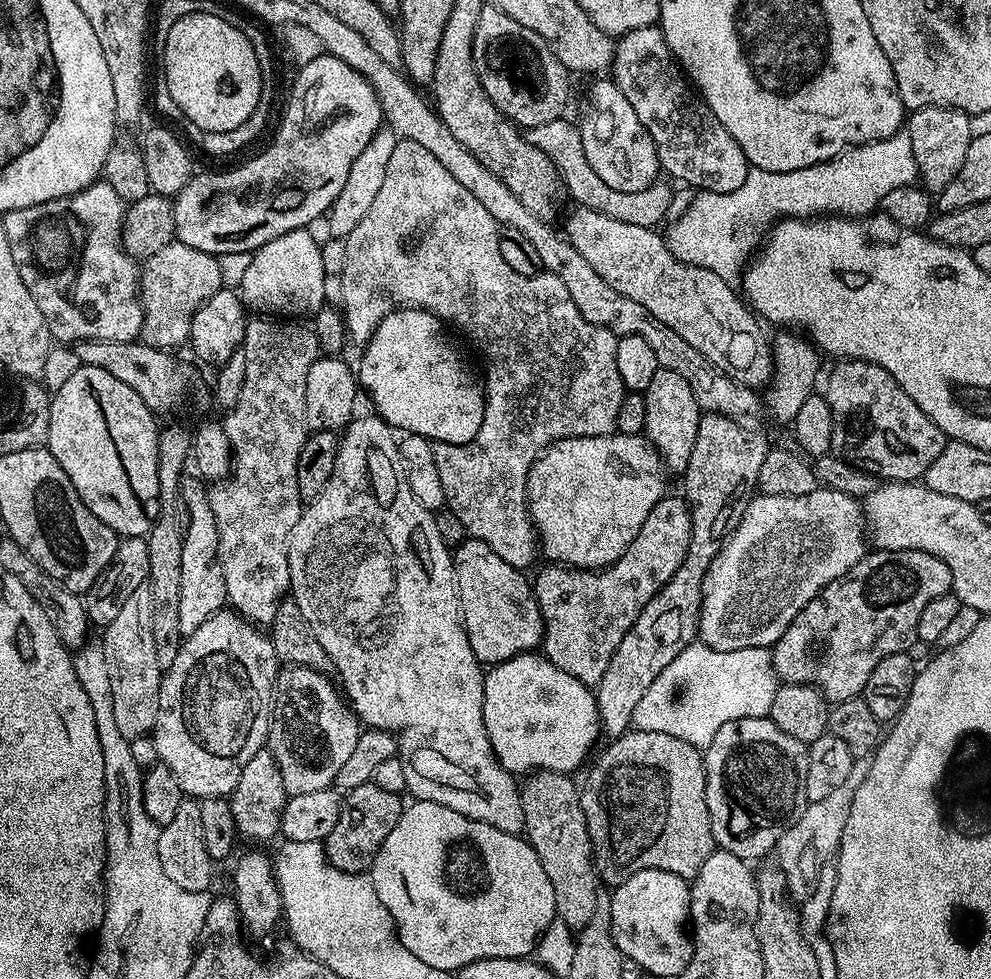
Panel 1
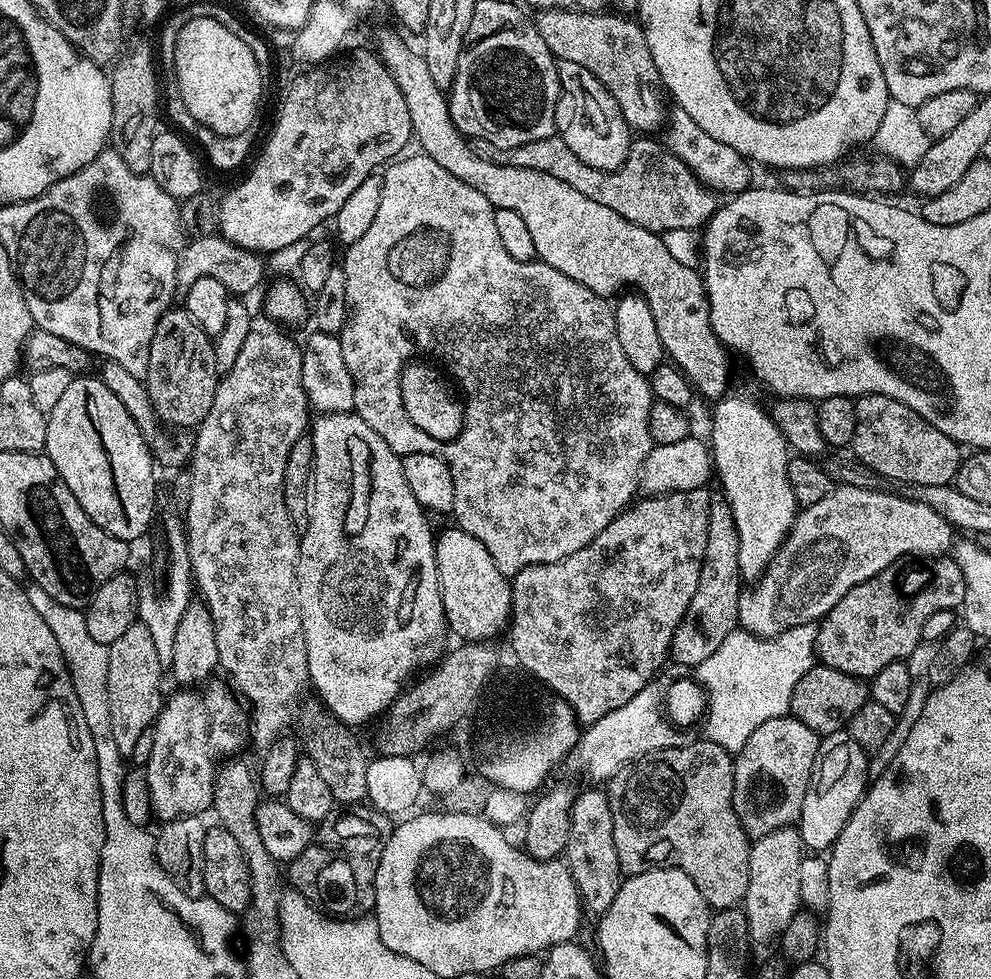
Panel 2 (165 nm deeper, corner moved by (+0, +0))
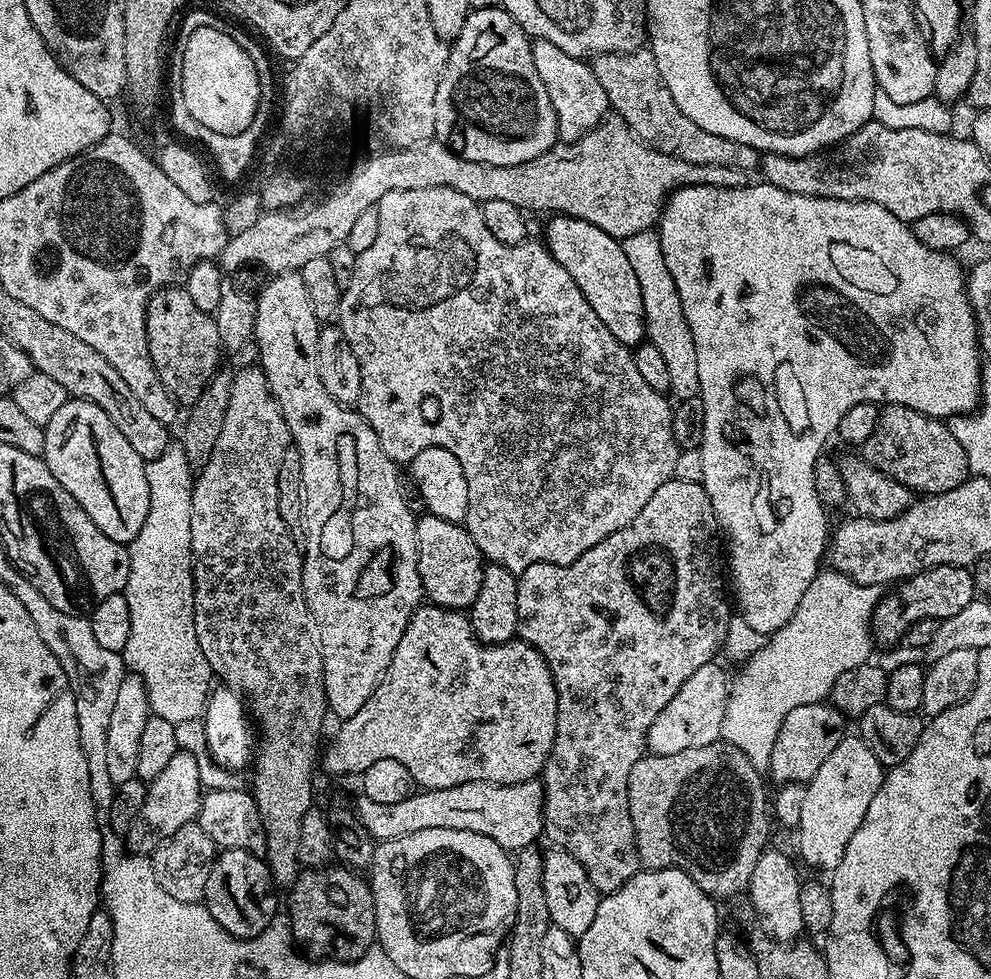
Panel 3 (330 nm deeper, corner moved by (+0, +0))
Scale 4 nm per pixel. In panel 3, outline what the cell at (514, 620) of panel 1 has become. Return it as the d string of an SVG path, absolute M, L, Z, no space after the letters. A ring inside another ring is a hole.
M421 515L416 521L416 553L425 597L438 608L471 609L474 598L478 598L478 586L482 586L486 561L467 527L437 516Z

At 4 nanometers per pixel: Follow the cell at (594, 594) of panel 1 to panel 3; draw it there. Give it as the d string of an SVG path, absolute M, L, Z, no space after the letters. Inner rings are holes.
M675 478L668 480L658 490L654 490L654 498L638 510L638 518L634 518L626 526L622 526L614 534L602 538L598 546L590 546L586 554L582 554L574 562L569 564L535 564L526 566L524 572L518 576L518 626L516 631L519 639L534 645L546 658L546 666L550 666L554 686L558 694L558 722L556 723L556 737L552 743L552 749L548 755L548 761L544 763L542 783L544 785L544 830L543 835L549 836L553 845L559 846L569 852L582 864L582 870L590 878L590 882L596 887L596 891L607 894L618 890L636 873L641 871L640 855L636 849L634 838L634 822L630 818L630 806L628 805L628 779L634 762L638 762L646 752L646 741L650 726L654 726L654 720L658 714L678 694L678 690L687 684L688 679L702 666L713 663L718 653L723 649L724 639L727 634L727 624L733 613L730 608L730 600L724 597L726 592L726 572L722 567L722 540L718 535L718 525L714 506L710 506L710 498L706 494L704 485L701 483L686 482Z

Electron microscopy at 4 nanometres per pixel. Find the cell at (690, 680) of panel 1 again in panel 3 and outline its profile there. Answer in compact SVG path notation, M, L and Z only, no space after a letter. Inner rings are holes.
M835 570L817 572L806 594L802 594L802 602L798 602L798 610L794 610L790 622L773 632L756 653L739 665L740 673L734 676L730 684L726 718L722 718L720 734L723 743L742 750L754 767L767 769L770 754L774 754L774 744L778 742L778 730L782 730L786 714L790 714L794 706L810 706L827 701L832 695L834 682L838 682L842 674L869 663L871 656L868 655L874 645L870 627L872 611L876 609L881 595L881 585L859 584Z

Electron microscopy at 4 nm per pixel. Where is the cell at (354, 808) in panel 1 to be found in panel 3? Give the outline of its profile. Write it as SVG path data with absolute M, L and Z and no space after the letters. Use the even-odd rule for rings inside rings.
M343 866L332 867L301 871L287 889L286 915L292 926L292 938L309 957L341 962L357 960L377 943L372 889L369 881L360 877L363 875L353 874Z

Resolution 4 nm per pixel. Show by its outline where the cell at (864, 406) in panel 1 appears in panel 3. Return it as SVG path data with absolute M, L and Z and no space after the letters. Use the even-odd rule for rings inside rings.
M885 404L880 408L878 424L874 426L874 434L870 434L870 438L866 438L866 442L862 445L862 455L875 468L902 482L916 494L937 496L939 492L954 490L970 476L966 450L958 446L958 438L954 438L947 423L934 416L924 416L918 410L910 410L901 404Z

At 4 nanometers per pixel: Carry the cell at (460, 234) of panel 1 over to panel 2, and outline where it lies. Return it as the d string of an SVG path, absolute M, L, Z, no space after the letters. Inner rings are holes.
M423 154L415 155L405 155L403 158L397 158L383 169L384 185L382 186L382 202L378 202L378 215L374 217L374 222L370 222L370 230L366 230L366 234L362 234L362 238L358 238L358 242L347 245L345 252L348 253L345 256L343 253L342 256L342 267L346 278L348 317L344 323L344 329L338 335L342 346L342 358L346 361L346 370L350 370L350 378L354 382L354 412L355 415L362 418L362 422L366 422L366 426L370 426L370 430L374 430L374 434L378 434L378 438L382 438L382 442L386 442L386 446L390 446L390 450L394 450L396 456L403 458L410 454L425 452L444 459L446 466L450 466L450 474L454 478L454 506L451 515L456 516L456 520L454 520L455 527L466 530L466 534L478 538L478 542L482 542L482 546L486 546L486 550L490 550L490 558L494 558L498 570L502 570L504 576L511 578L518 575L522 568L531 564L558 562L566 559L570 554L582 550L591 540L598 538L598 534L602 534L602 530L606 530L606 526L610 526L610 522L614 517L620 515L633 503L634 497L637 495L635 492L638 492L640 471L644 468L644 459L650 454L650 450L654 446L650 438L650 426L648 425L650 406L654 399L652 386L649 377L643 376L638 370L634 370L634 366L630 366L626 354L622 354L622 346L618 343L618 334L616 333L616 314L613 305L605 297L594 294L594 290L582 286L582 282L574 282L574 278L566 278L566 274L562 274L562 270L554 270L554 266L549 264L543 262L533 262L531 264L514 262L514 258L510 258L510 254L506 254L502 241L498 239L498 230L494 227L496 209L492 207L492 203L482 194L478 194L478 190L474 190L474 186L466 186L466 182L454 178L454 174L450 174L450 170L442 170L442 166L438 166L438 162L434 162L434 158ZM415 352L433 352L434 355L441 356L448 363L449 370L460 379L460 384L464 387L465 394L468 395L468 400L463 401L464 429L454 440L442 441L438 438L430 438L430 434L426 434L418 426L414 426L410 414L406 414L406 406L402 402L402 394L400 393L400 374L404 371L405 364L415 357L412 356Z

